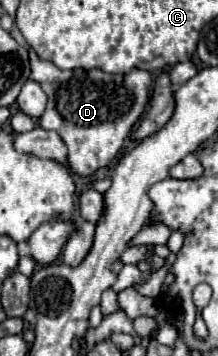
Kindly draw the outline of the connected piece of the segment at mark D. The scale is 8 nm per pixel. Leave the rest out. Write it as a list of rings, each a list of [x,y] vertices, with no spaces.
[[[32,49],[30,53],[30,79],[40,83],[44,93],[48,95],[48,105],[38,125],[42,129],[56,131],[68,147],[66,165],[72,173],[80,177],[88,177],[98,169],[104,169],[110,161],[120,153],[124,139],[130,135],[134,123],[140,119],[148,95],[152,75],[142,69],[132,69],[130,73],[110,75],[102,69],[76,69],[62,71],[48,61],[42,61]]]

